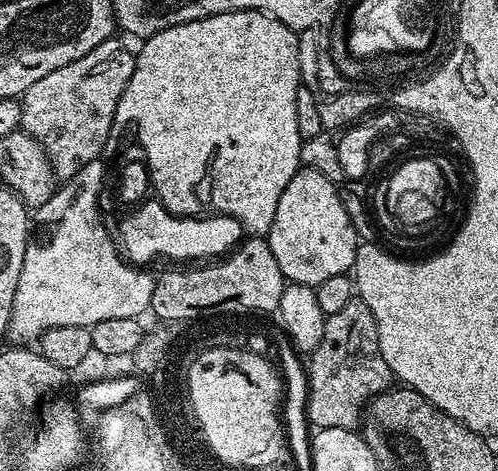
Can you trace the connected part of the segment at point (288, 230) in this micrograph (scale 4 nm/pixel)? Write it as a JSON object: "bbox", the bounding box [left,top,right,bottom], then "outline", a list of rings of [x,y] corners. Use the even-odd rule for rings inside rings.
{"bbox":[267,166,359,285],"outline":[[[304,166],[287,182],[287,190],[275,206],[275,222],[267,237],[279,270],[291,284],[317,285],[327,278],[346,275],[357,257],[359,237],[341,201],[338,185],[323,178],[319,170]]]}

